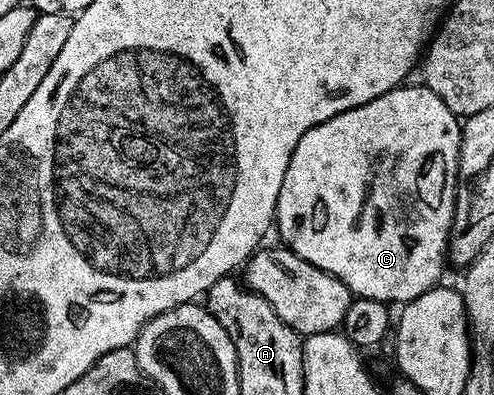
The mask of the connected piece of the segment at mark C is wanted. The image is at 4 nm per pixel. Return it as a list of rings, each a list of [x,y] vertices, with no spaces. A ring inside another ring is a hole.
[[[401,86],[366,102],[362,106],[354,106],[302,134],[298,146],[294,146],[294,154],[288,163],[288,169],[282,182],[282,190],[278,194],[278,205],[281,209],[288,208],[291,204],[304,204],[308,216],[312,220],[324,220],[324,228],[328,233],[325,236],[316,236],[313,240],[307,240],[300,236],[294,243],[294,251],[303,260],[310,262],[315,268],[329,272],[332,276],[339,276],[350,289],[353,297],[373,297],[378,302],[392,306],[409,304],[416,296],[426,294],[441,283],[439,278],[446,268],[446,257],[450,237],[452,236],[452,219],[456,213],[456,171],[460,168],[460,141],[462,139],[462,124],[455,114],[448,109],[446,102],[434,94],[434,90],[423,86],[408,88]]]

